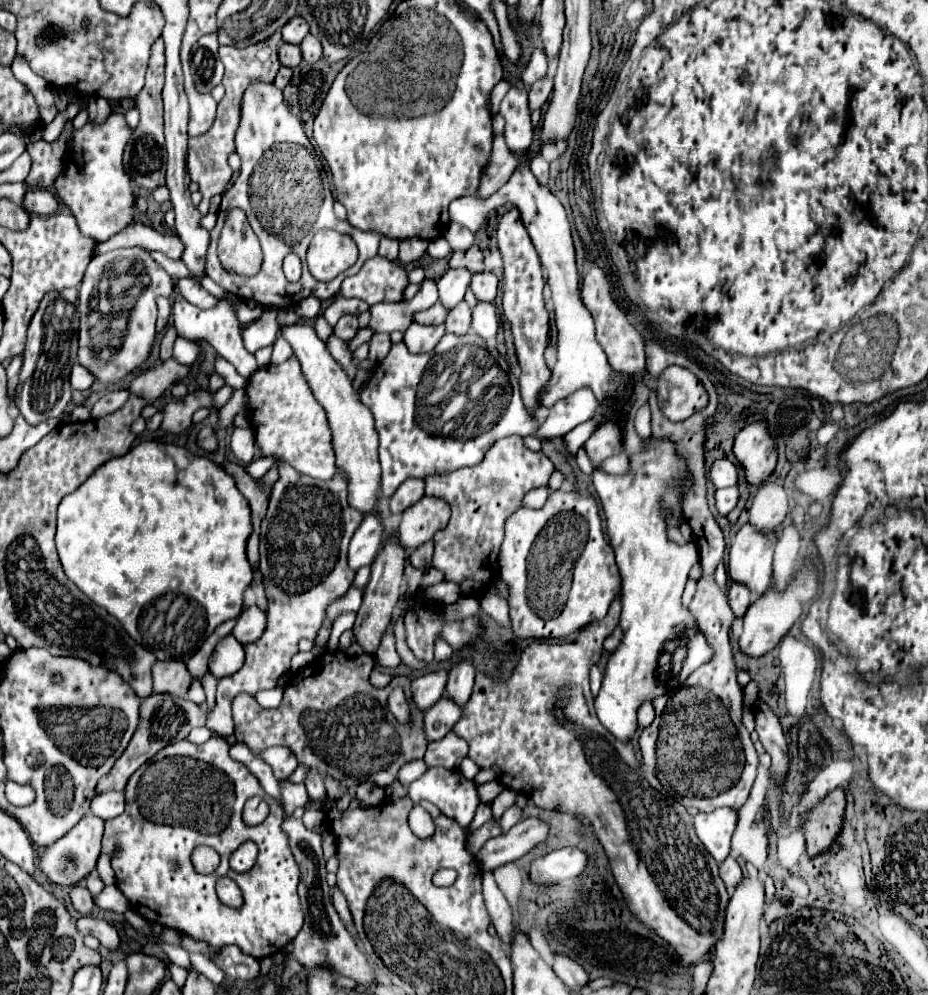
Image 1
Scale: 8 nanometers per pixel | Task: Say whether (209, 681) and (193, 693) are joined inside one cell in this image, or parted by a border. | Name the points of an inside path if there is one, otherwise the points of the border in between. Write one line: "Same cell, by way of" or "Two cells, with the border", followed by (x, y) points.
Two cells, with the border (200, 680), (206, 693), (206, 709)

